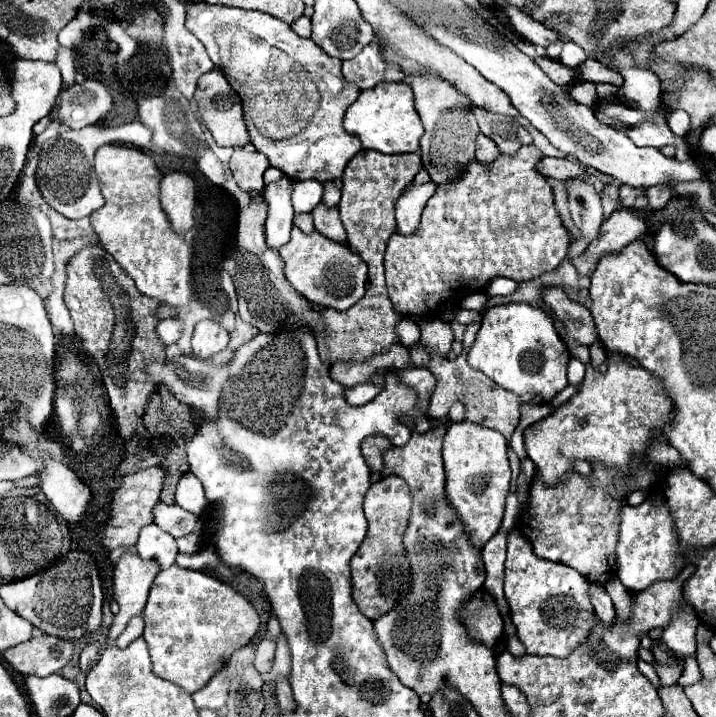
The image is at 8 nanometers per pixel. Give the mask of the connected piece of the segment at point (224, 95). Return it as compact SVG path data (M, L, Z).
M212 69L212 71L204 73L204 77L200 77L194 99L198 103L198 109L202 113L202 119L204 119L206 127L210 129L210 133L212 133L212 137L218 145L222 145L222 147L240 145L242 147L242 145L250 143L250 135L248 135L248 129L246 129L244 119L242 119L240 97L236 95L236 91L230 87L226 77L218 69Z

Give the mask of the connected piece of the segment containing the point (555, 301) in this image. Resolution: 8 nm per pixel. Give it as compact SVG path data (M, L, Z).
M544 287L542 299L552 307L556 317L564 323L566 333L582 345L592 345L598 341L598 333L592 321L592 315L586 307L568 299L562 287Z

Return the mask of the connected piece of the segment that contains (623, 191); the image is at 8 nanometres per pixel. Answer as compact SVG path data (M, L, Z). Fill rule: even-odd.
M622 185L620 187L620 205L626 209L644 209L648 205L646 191L640 187Z

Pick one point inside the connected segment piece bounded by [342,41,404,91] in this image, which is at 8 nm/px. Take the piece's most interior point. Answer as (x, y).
(367, 69)

